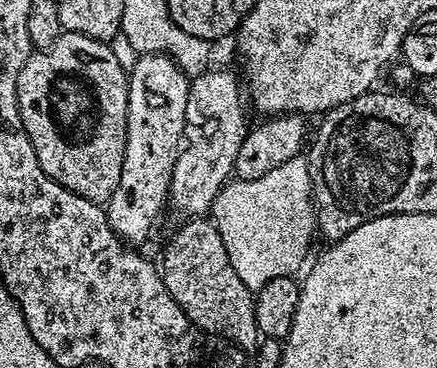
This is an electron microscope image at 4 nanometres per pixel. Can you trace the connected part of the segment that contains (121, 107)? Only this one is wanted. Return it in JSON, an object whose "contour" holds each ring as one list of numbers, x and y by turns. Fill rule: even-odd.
{"contour":[[63,32,48,49,35,49,31,53,20,68,18,107,26,135,32,140,32,148,40,160,40,168,44,168,53,182,59,182,93,202,105,204,110,201,116,184,120,184,120,168,124,168,129,91,127,70,120,68,109,44,100,40]]}

